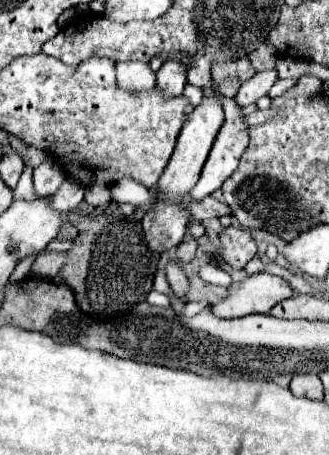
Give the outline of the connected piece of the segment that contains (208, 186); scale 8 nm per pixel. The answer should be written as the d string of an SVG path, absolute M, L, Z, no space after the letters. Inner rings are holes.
M220 99L222 107L224 107L224 123L214 139L214 145L212 145L212 151L208 153L208 159L204 163L204 169L200 173L200 181L196 183L196 187L190 191L190 195L186 195L186 199L204 199L208 197L210 193L214 193L216 189L222 187L222 183L232 175L232 171L238 167L238 161L240 161L240 155L244 153L244 149L248 147L248 125L244 121L244 115L242 115L242 109L240 105L236 105L234 99Z

